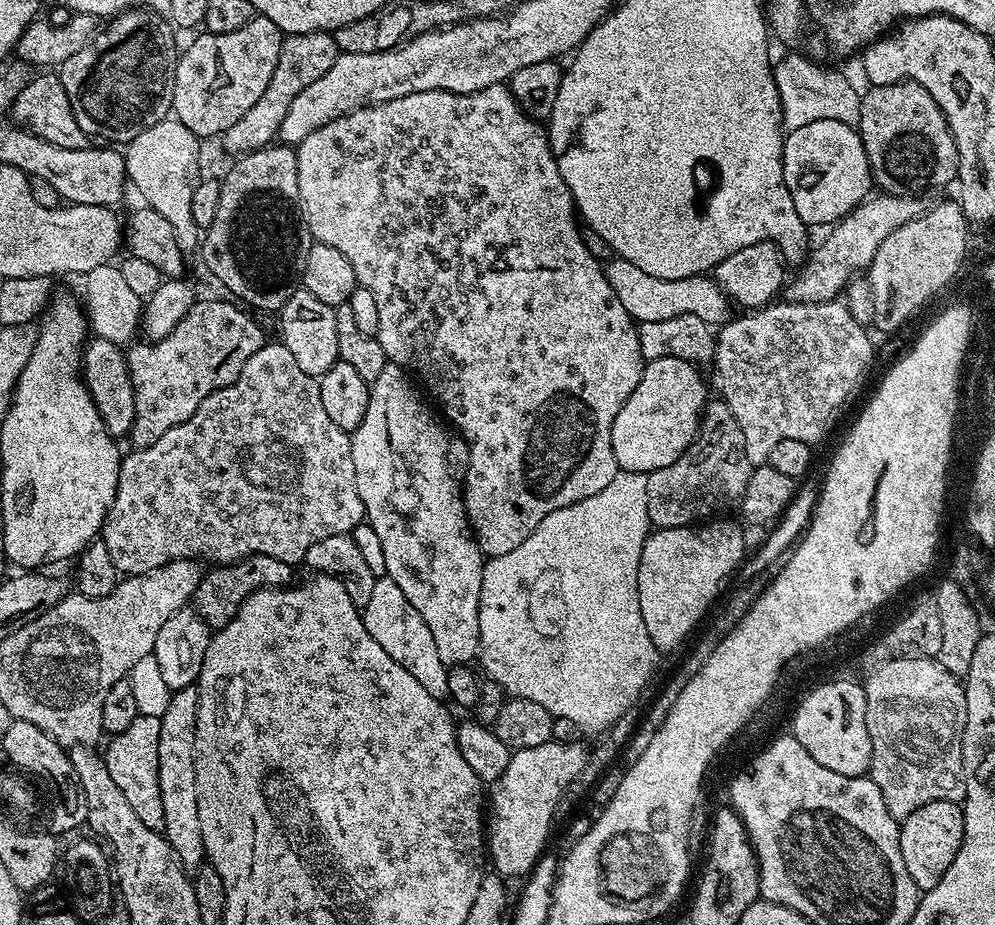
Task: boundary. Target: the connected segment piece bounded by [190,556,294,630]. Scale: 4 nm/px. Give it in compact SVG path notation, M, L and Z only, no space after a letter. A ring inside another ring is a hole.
M247 556L234 564L221 564L205 571L190 601L191 607L215 630L225 628L238 614L242 602L259 588L282 588L293 583L293 565L269 556Z

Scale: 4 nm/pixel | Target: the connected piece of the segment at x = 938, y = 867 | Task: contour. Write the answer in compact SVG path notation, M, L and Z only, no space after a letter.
M949 800L926 802L926 806L918 806L914 814L903 820L900 826L902 862L906 862L906 871L910 878L914 878L921 893L930 891L938 886L938 882L942 882L942 874L950 870L950 862L954 862L963 841L964 809Z

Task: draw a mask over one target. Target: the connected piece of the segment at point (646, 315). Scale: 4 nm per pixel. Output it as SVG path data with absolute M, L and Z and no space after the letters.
M613 258L604 268L606 278L610 282L610 290L614 290L618 302L626 306L626 310L637 322L662 322L662 318L678 318L678 314L694 314L694 318L702 318L702 322L720 326L729 319L730 301L728 295L720 289L711 275L691 276L690 278L654 278L654 274L646 274L634 266L634 262L626 262Z

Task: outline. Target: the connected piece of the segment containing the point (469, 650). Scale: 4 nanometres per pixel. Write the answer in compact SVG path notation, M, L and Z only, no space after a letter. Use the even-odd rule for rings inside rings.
M391 362L384 367L382 374L378 374L378 378L370 385L366 418L362 418L362 426L358 426L356 431L351 433L358 498L362 498L364 503L366 522L374 530L374 534L378 534L378 539L382 542L382 554L386 554L386 575L394 582L398 582L402 594L406 594L406 598L410 598L410 606L414 606L414 610L418 610L418 614L422 614L422 622L426 622L426 626L430 626L430 635L434 637L434 646L438 646L438 655L442 657L442 662L449 666L454 664L471 665L477 659L480 650L478 606L482 594L482 574L484 573L486 557L481 552L480 547L476 545L476 538L464 509L464 489L462 485L464 475L468 472L468 443L464 441L463 436L457 434L451 427L441 423L435 411L432 413L424 405L425 397L422 392L422 397L420 397L419 391L421 392L421 389L414 383L413 377L405 369Z

